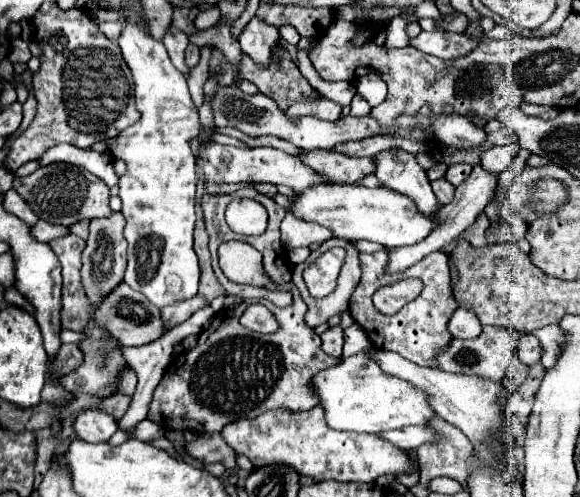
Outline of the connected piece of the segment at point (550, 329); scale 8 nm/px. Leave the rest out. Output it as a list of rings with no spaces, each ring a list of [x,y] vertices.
[[[546,325],[546,327],[530,331],[530,333],[536,335],[540,345],[542,345],[542,359],[540,359],[540,363],[546,369],[550,369],[556,363],[556,357],[560,355],[560,341],[564,341],[564,333],[560,333],[558,325]]]

